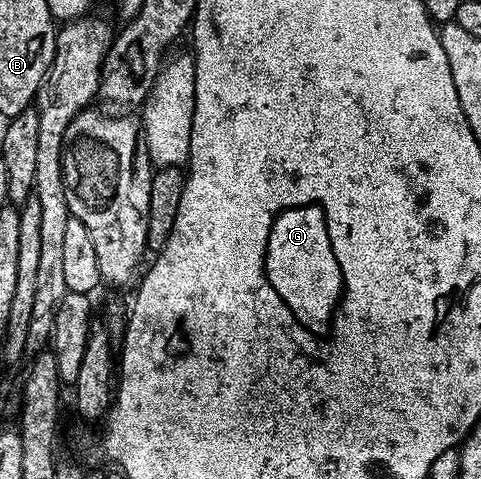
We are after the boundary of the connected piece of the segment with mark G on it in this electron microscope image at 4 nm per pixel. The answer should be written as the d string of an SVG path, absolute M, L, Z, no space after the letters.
M303 204L287 208L276 217L264 255L264 272L268 276L268 284L278 290L278 298L286 302L301 328L317 334L331 329L340 298L344 295L344 279L338 258L334 258L328 220L320 205Z

